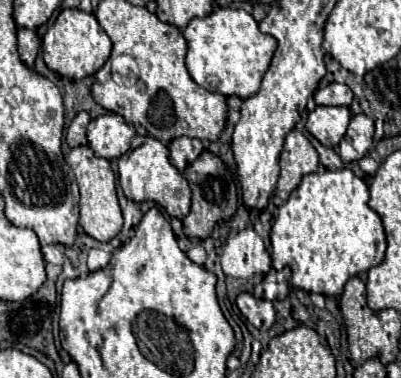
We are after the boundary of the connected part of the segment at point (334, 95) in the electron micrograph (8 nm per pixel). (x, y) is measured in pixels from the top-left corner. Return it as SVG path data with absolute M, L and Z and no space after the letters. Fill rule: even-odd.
M332 82L314 94L314 102L322 106L350 106L354 94L346 84Z

